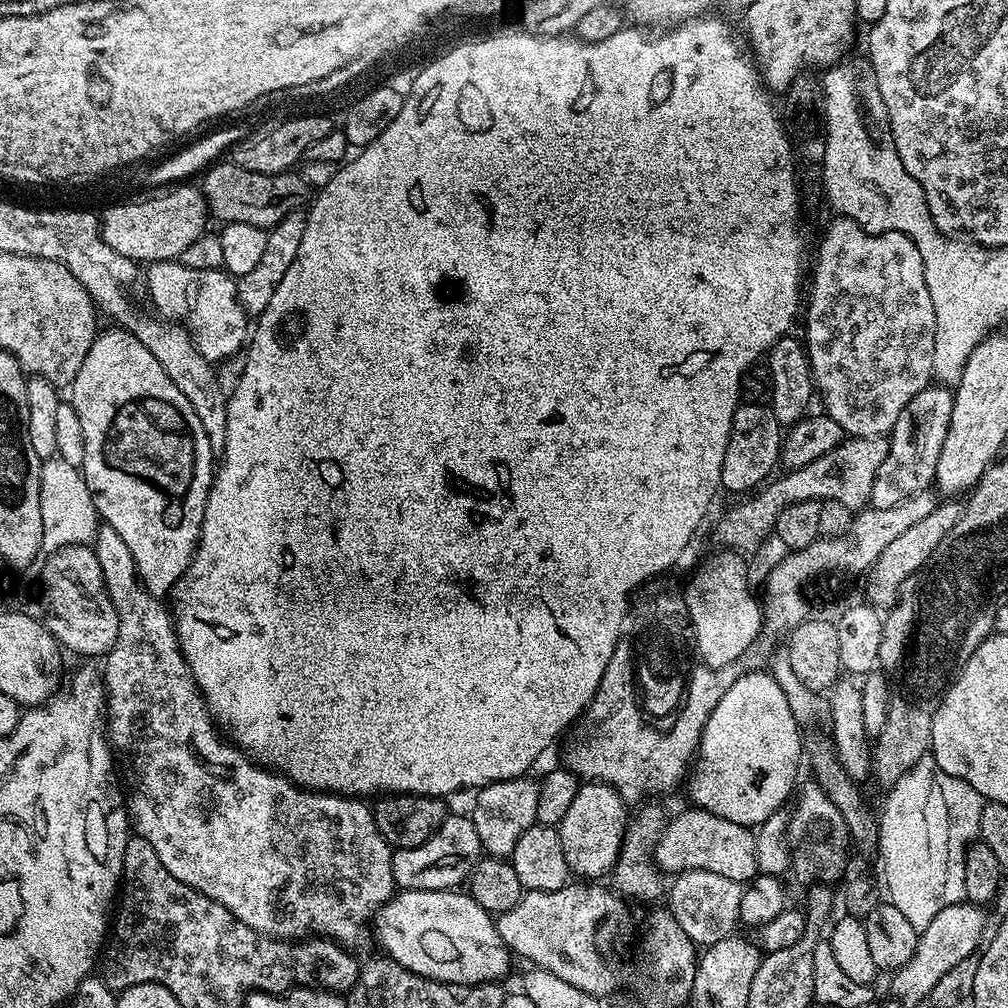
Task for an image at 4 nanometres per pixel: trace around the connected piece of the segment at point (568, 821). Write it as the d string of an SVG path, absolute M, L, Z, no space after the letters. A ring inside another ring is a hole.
M599 782L581 783L574 803L566 809L566 818L559 824L562 850L566 850L566 862L580 878L604 878L611 873L620 856L624 832L630 819L626 802L609 784ZM604 876L604 877L600 877Z

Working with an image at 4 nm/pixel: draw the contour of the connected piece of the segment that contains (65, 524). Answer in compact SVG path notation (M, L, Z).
M53 458L40 465L40 497L42 498L42 534L44 548L55 550L71 544L88 544L96 535L98 513L81 469L70 462Z

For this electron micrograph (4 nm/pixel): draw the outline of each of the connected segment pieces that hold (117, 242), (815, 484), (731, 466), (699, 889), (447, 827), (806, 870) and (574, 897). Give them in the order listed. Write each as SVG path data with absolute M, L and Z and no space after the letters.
M190 184L175 185L162 192L166 194L154 198L109 205L100 218L103 240L112 250L138 264L177 259L194 239L207 231L206 222L210 220L203 191L199 187L186 185Z
M887 435L844 438L838 447L822 454L822 458L814 458L814 462L805 468L793 468L785 471L785 476L777 475L719 520L716 536L723 543L721 545L739 552L753 552L767 535L773 533L781 509L794 502L836 500L847 508L863 509L872 499L872 483L878 474L878 466L886 462L888 443Z
M764 402L741 403L730 426L730 442L726 442L726 458L722 458L720 482L723 489L726 492L727 490L744 492L743 494L759 489L777 471L775 468L780 464L781 447L782 426L778 418L774 418L771 406Z
M710 870L681 872L673 880L666 892L667 907L693 944L709 946L737 931L744 885L734 878L722 878L722 874L710 874Z
M450 814L442 826L422 846L398 848L392 853L392 873L400 890L456 890L472 875L474 866L482 859L482 841L478 838L475 819Z
M810 780L804 786L802 784L799 792L788 820L788 843L793 857L789 864L791 876L802 888L828 884L838 877L841 879L848 862L848 850L852 848L845 819L817 781Z
M569 882L564 885L562 890L554 890L553 892L530 892L525 891L524 896L518 902L518 906L514 906L510 910L499 913L495 917L496 929L498 930L500 937L502 938L504 945L508 947L508 951L515 954L517 957L520 956L524 960L529 960L528 964L541 968L544 971L550 971L552 974L556 974L558 978L562 978L566 982L570 983L572 986L576 986L578 990L585 991L586 994L592 995L597 998L605 998L616 987L620 984L620 979L623 978L624 972L620 969L620 964L618 961L612 957L612 951L620 952L624 948L624 939L632 932L632 916L628 913L629 905L626 903L625 897L617 894L611 887L605 886L603 888L603 883L600 882L576 882L580 884L575 884L575 882Z

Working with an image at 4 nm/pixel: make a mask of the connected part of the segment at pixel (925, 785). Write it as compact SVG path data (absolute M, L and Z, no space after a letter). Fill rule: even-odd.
M931 758L917 760L887 792L884 813L878 816L878 857L884 863L887 899L902 910L910 926L923 930L934 914L964 900L964 854L966 846L979 837L986 801L974 786L946 774Z

